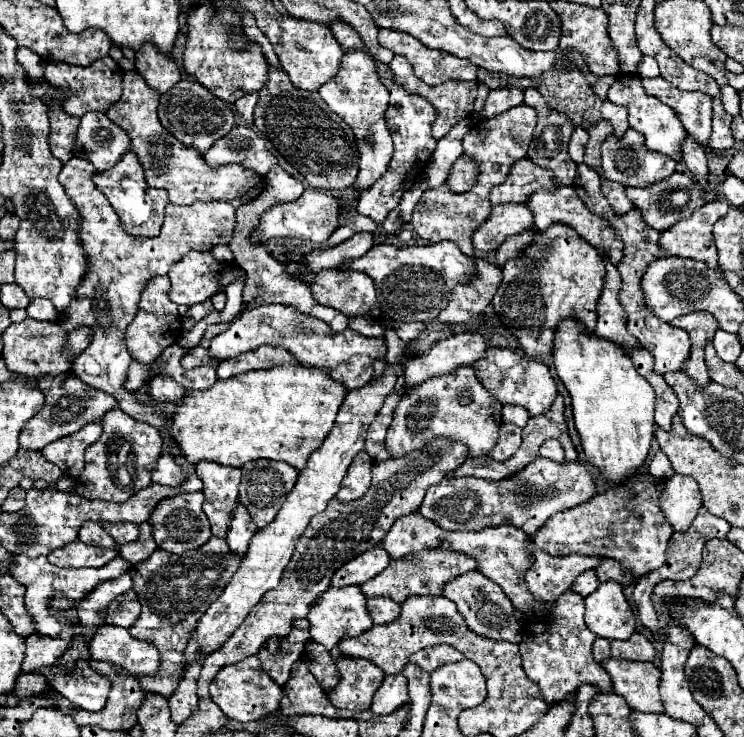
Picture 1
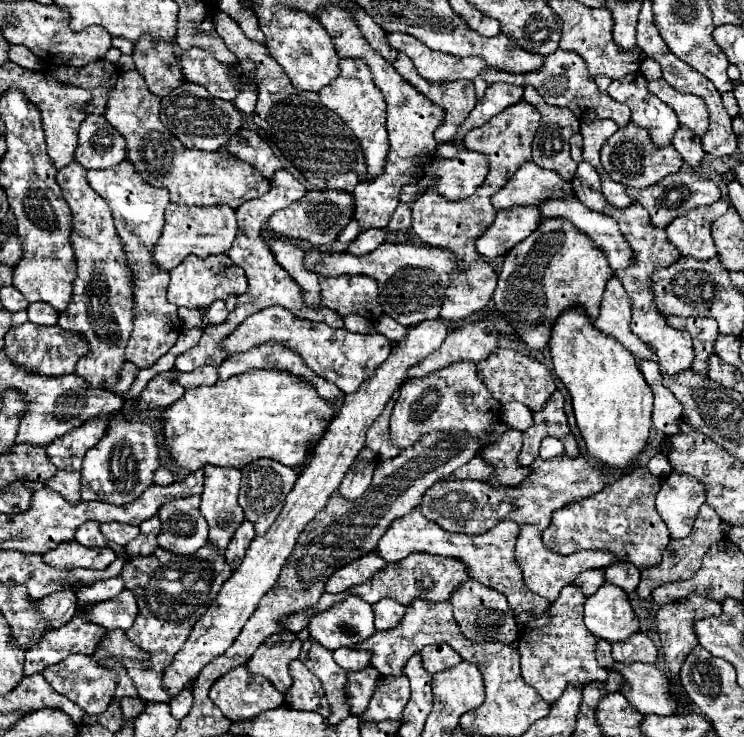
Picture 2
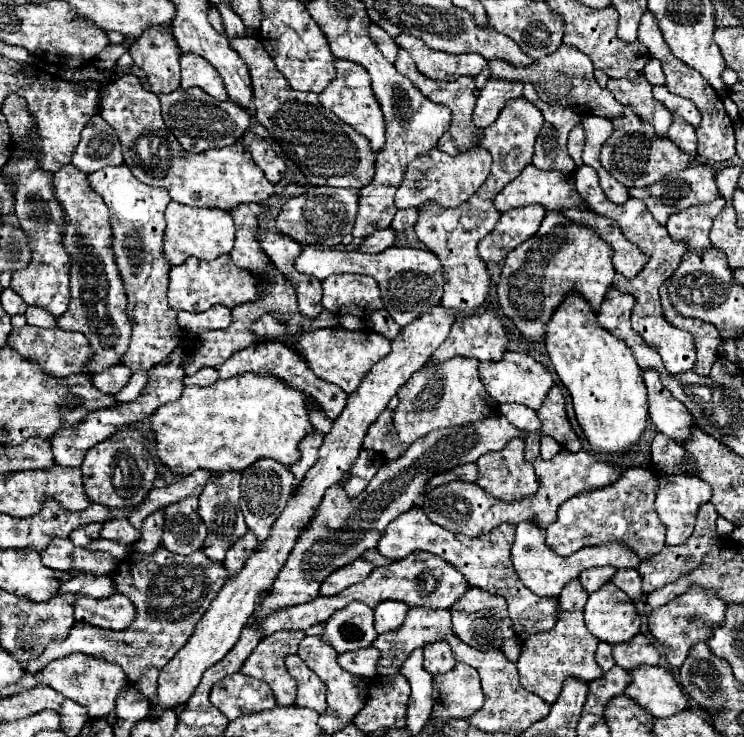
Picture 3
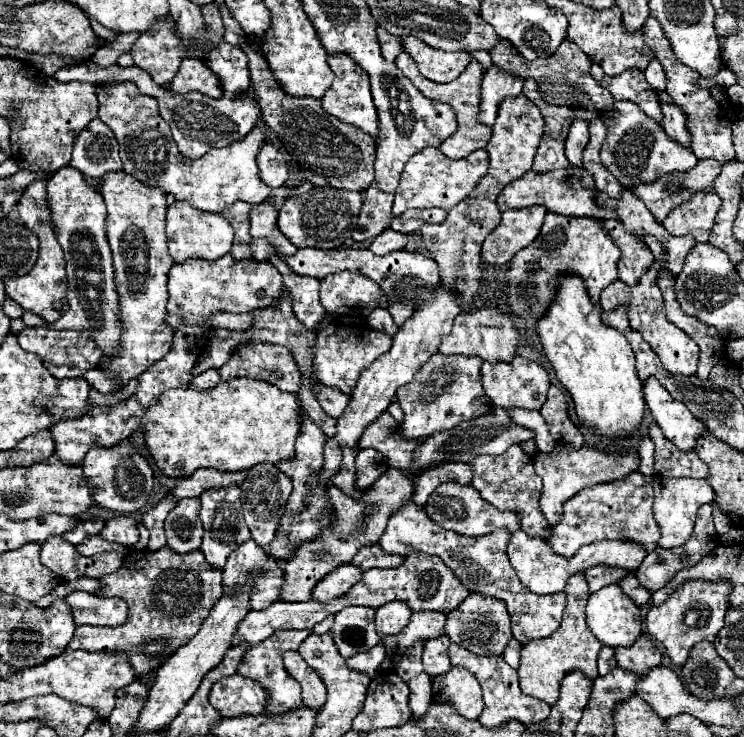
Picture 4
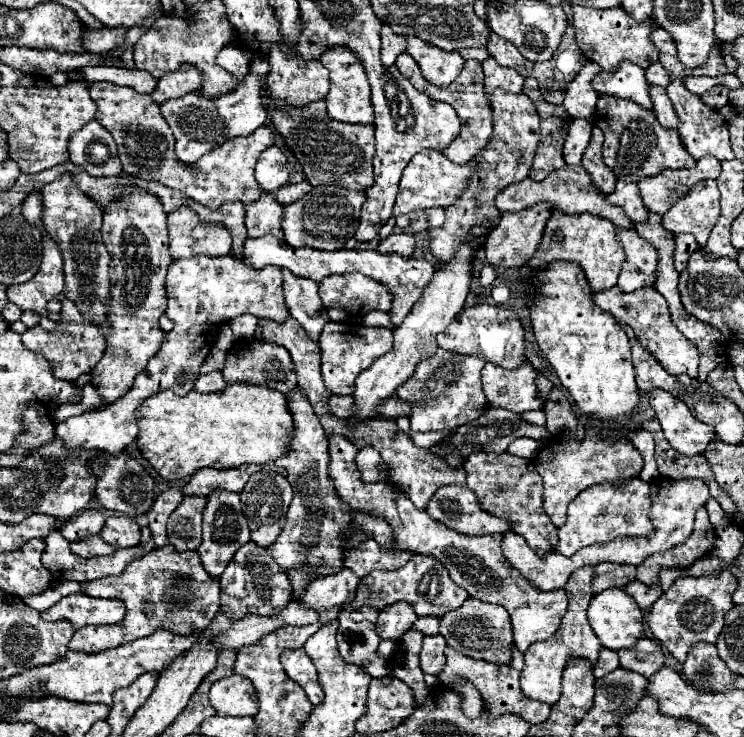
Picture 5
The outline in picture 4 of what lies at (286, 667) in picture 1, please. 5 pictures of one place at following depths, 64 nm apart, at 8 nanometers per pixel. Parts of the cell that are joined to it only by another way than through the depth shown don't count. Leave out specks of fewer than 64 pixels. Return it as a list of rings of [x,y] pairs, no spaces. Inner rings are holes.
[[[306,628],[306,630],[278,630],[278,632],[274,632],[272,636],[268,636],[266,640],[262,640],[260,644],[254,644],[254,646],[250,646],[250,648],[244,652],[244,656],[242,656],[242,660],[240,660],[240,666],[238,666],[238,674],[256,680],[256,682],[268,692],[266,708],[264,708],[262,714],[266,714],[266,716],[280,716],[280,714],[286,714],[286,712],[304,708],[302,688],[300,688],[300,684],[298,684],[296,680],[292,680],[290,674],[286,672],[286,668],[284,668],[284,664],[282,664],[282,654],[288,652],[288,650],[298,648],[310,634],[312,634],[310,628]]]

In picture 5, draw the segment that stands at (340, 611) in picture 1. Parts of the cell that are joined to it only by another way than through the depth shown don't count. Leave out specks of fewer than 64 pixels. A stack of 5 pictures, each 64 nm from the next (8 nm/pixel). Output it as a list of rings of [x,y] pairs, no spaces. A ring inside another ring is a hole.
[[[368,606],[352,612],[342,610],[336,638],[338,650],[346,662],[360,666],[372,678],[384,678],[392,674],[392,664],[388,664],[388,658],[378,656],[380,636],[376,636],[376,616],[378,610]],[[356,614],[364,618],[358,620]]]

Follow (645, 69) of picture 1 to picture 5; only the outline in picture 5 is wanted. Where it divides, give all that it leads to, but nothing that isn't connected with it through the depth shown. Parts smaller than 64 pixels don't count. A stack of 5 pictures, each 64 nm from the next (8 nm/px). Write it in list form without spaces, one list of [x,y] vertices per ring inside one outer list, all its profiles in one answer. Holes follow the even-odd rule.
[[[654,62],[652,68],[646,70],[646,80],[650,84],[656,84],[656,86],[664,86],[666,88],[666,84],[670,82],[670,76],[668,76],[668,72],[658,62]]]

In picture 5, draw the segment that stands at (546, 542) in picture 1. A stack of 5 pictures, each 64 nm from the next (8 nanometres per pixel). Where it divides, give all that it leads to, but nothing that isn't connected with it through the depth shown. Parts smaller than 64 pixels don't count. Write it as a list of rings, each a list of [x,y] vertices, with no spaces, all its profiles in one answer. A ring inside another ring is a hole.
[[[634,478],[628,480],[622,488],[612,484],[590,486],[578,494],[578,498],[568,506],[568,522],[558,528],[558,548],[556,552],[564,556],[572,556],[584,546],[604,544],[618,536],[650,536],[652,522],[648,518],[650,510],[650,484]]]

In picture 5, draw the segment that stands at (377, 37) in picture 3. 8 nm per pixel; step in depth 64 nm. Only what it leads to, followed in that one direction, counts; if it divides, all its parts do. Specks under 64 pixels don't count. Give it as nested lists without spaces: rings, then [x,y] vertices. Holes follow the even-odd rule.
[[[384,26],[384,34],[382,34],[382,52],[380,52],[380,58],[382,58],[382,64],[388,68],[396,62],[396,58],[408,48],[408,42],[404,36],[400,34],[394,34],[392,28]]]

